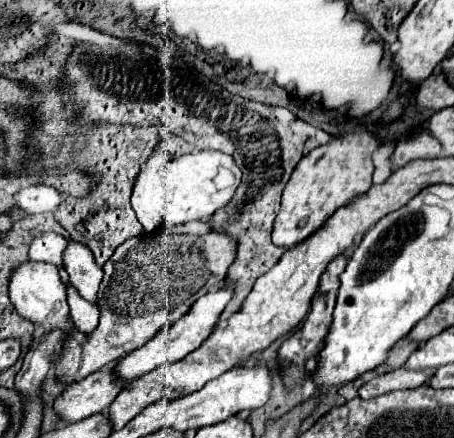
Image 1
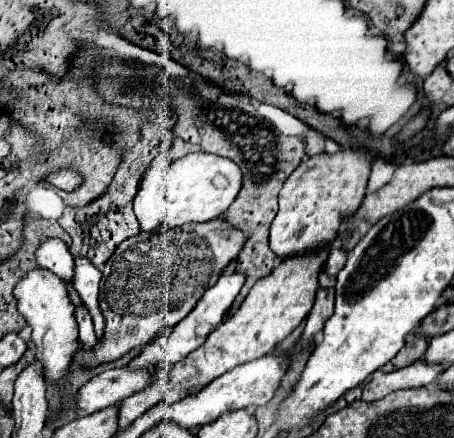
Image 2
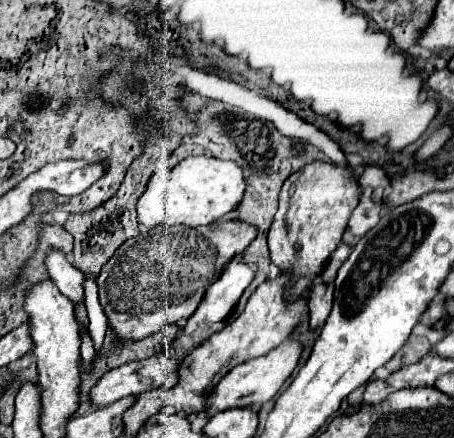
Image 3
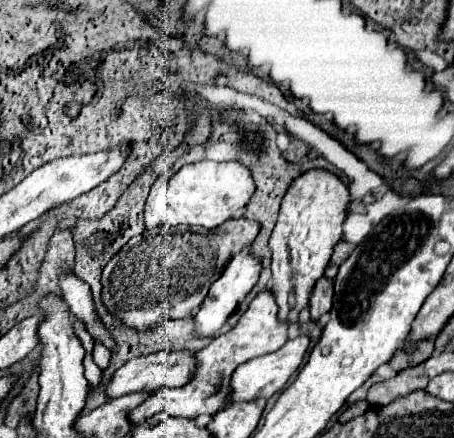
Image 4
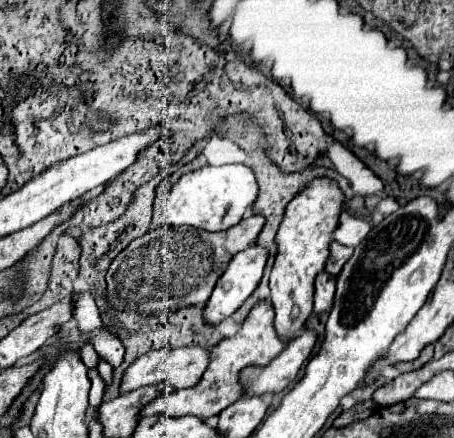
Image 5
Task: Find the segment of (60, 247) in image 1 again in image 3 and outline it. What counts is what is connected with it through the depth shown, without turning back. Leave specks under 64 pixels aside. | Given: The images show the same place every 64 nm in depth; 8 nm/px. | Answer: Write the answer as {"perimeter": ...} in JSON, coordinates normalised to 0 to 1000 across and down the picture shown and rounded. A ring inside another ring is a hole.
{"perimeter":[[[132,571],[110,575],[101,589],[101,607],[106,607],[110,635],[132,658],[132,667],[150,676],[159,694],[181,694],[185,689],[185,630],[176,616],[167,616],[150,598],[145,580]]]}

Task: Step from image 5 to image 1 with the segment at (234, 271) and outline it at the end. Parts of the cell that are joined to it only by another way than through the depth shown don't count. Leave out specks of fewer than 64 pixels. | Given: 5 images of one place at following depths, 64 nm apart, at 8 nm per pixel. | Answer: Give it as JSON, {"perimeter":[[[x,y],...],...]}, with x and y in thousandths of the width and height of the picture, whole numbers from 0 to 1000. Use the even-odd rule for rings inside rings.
{"perimeter":[[[493,644],[480,662],[467,662],[458,671],[449,671],[445,680],[436,680],[427,689],[427,699],[419,703],[419,712],[410,721],[401,721],[388,740],[374,740],[370,749],[357,749],[335,776],[326,776],[313,795],[286,804],[282,813],[273,813],[269,822],[260,822],[260,836],[256,836],[256,854],[273,868],[295,868],[295,863],[308,863],[317,858],[322,849],[335,849],[339,840],[348,836],[361,836],[361,831],[379,831],[379,826],[392,826],[401,822],[405,813],[414,813],[423,799],[441,795],[441,785],[463,767],[467,749],[476,744],[485,717],[493,712],[498,694],[511,685],[511,671],[515,671],[515,648],[511,644]]]}

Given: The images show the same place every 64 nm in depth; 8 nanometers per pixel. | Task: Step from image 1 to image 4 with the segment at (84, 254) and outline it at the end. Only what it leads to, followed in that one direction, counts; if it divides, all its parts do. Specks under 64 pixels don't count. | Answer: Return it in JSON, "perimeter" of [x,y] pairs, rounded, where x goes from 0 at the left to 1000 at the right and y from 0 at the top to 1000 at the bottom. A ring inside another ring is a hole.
{"perimeter":[[[211,785],[207,790],[207,808],[203,813],[207,813],[207,826],[216,831],[216,840],[233,845],[242,836],[242,804],[225,785]]]}

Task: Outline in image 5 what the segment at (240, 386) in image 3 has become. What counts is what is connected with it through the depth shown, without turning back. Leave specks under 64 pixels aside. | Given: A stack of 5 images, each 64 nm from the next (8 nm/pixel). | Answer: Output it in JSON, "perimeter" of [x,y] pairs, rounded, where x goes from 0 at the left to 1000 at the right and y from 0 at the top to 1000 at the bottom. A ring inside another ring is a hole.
{"perimeter":[[[674,749],[656,772],[639,776],[626,799],[590,831],[590,840],[551,836],[533,849],[533,877],[546,886],[546,904],[577,904],[581,895],[626,890],[661,849],[696,790],[700,763]]]}

